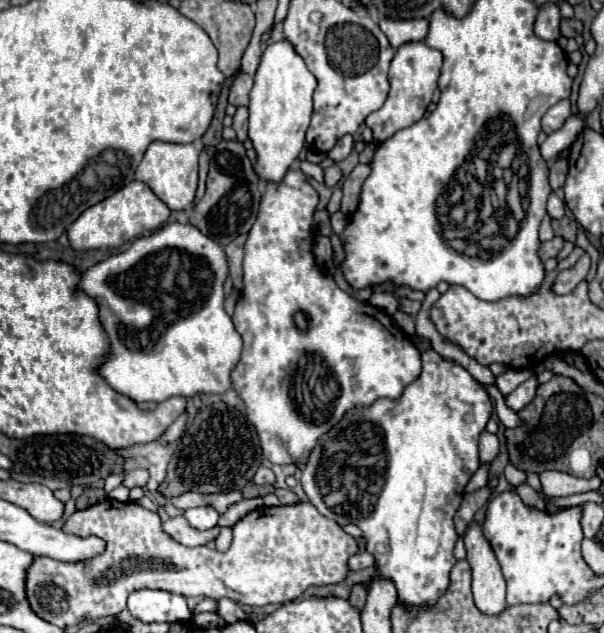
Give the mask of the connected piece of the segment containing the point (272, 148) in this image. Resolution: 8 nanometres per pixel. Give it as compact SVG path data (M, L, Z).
M290 41L270 43L254 75L254 87L250 91L250 141L254 143L258 161L256 173L264 181L280 181L290 165L298 159L304 147L304 135L312 115L312 93L316 89L316 77L306 69L304 59L294 51Z

